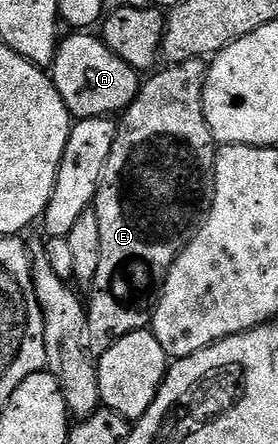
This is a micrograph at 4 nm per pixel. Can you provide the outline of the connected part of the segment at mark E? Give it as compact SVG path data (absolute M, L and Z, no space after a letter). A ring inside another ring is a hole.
M202 58L187 60L184 63L173 63L156 70L150 77L142 80L139 95L131 102L130 107L121 115L119 135L113 141L113 153L109 153L109 161L105 161L103 176L99 182L99 192L95 195L93 209L97 213L97 221L101 224L101 265L97 265L97 277L89 284L91 300L86 300L87 308L87 342L96 356L104 355L112 345L113 337L129 337L129 333L146 331L151 326L151 318L159 303L159 295L163 292L165 281L169 277L169 269L175 258L187 247L187 243L199 231L200 225L207 220L207 214L215 192L215 152L217 144L211 135L209 125L203 112L203 90L207 80L208 64Z

